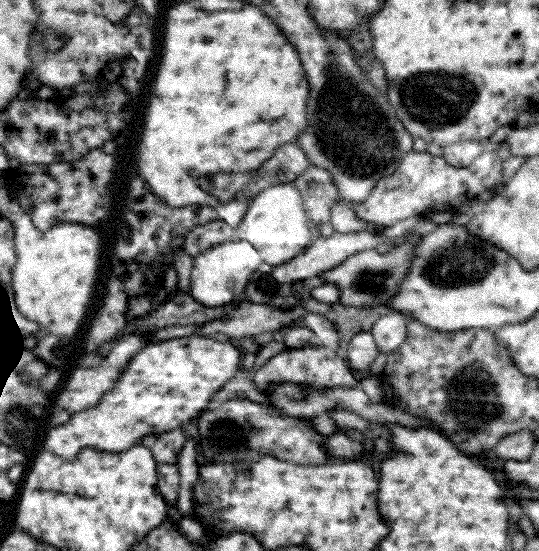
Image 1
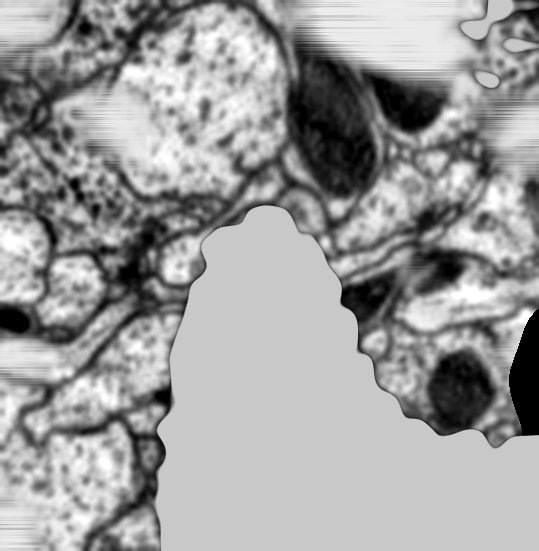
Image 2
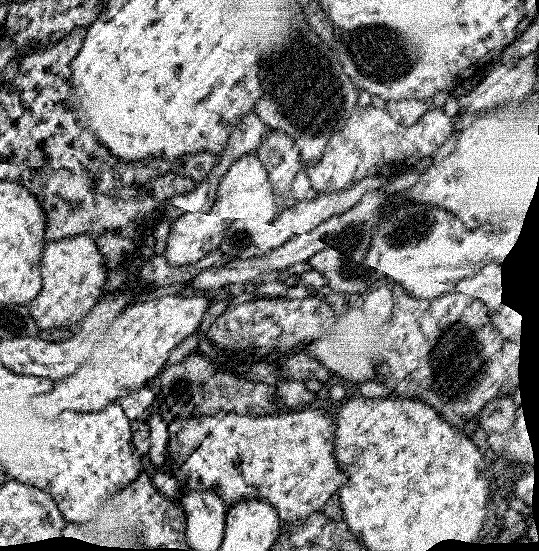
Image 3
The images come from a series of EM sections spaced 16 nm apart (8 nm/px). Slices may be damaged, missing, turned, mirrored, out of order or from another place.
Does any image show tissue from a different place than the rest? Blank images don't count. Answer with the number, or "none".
none

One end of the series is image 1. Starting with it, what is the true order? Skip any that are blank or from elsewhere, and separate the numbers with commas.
1, 3, 2

